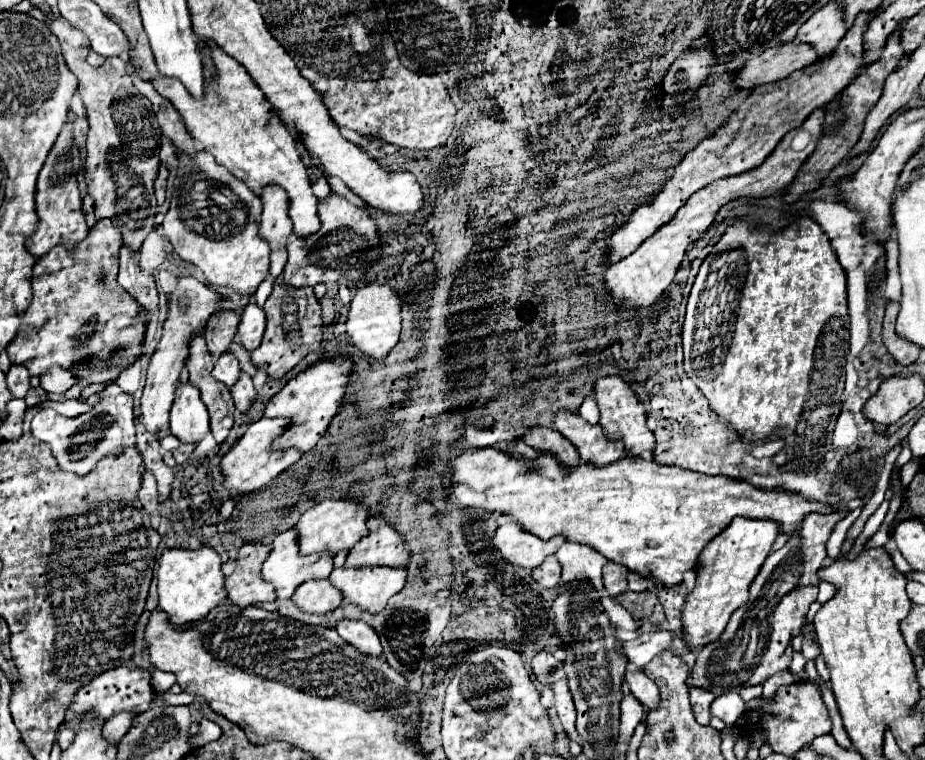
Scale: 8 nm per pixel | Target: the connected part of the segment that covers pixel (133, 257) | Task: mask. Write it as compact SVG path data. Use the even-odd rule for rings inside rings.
M128 247L120 249L120 273L118 283L124 287L146 311L146 321L152 319L152 315L158 311L158 291L152 275L146 275L138 265L140 253L130 251Z

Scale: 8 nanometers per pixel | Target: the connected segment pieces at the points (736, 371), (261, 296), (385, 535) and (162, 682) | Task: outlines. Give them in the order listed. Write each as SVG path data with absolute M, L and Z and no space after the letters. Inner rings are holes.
M808 217L776 235L770 235L768 229L752 229L740 219L728 227L716 247L730 249L730 253L708 257L690 291L682 327L684 371L706 395L712 411L722 421L730 423L740 437L750 433L752 441L764 441L772 437L774 431L784 431L780 437L784 439L784 447L792 449L792 473L808 473L820 459L828 429L836 421L836 409L840 413L850 337L846 275L832 251L828 235L824 235L822 227ZM744 253L748 255L748 275L744 275L744 281L738 281L736 275L744 269Z
M267 278L259 285L255 293L256 304L259 307L263 307L264 303L270 296L273 289L273 283L274 283L273 279Z
M382 515L368 519L370 535L360 539L356 547L350 549L346 567L364 567L364 565L384 565L400 567L410 563L410 549L404 545L400 533L382 519Z
M154 671L152 673L152 685L154 685L156 693L168 691L174 683L176 683L176 677L172 673L166 673L166 671Z

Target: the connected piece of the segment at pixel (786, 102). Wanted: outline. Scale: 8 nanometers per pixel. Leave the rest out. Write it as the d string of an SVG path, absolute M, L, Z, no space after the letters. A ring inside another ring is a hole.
M866 13L858 15L854 27L844 35L844 39L840 41L840 45L832 57L824 57L800 71L794 71L786 79L764 85L764 93L752 91L748 95L748 99L722 123L722 127L714 135L706 137L694 149L690 149L682 157L682 161L676 165L672 177L664 183L664 187L654 197L654 201L650 201L648 205L640 205L612 233L610 241L606 243L608 251L604 251L604 255L608 255L608 265L618 263L626 255L632 255L632 251L636 251L640 247L640 243L644 243L648 237L652 237L652 233L656 233L664 223L670 223L674 219L676 211L690 199L692 193L700 191L702 187L706 187L708 183L712 183L716 179L738 175L738 173L758 167L766 159L766 155L770 155L774 151L778 141L788 131L798 129L814 109L830 103L838 93L842 93L844 87L848 87L860 71L860 63L864 57L862 35L868 27L868 21L874 15L876 13L872 13L870 17Z

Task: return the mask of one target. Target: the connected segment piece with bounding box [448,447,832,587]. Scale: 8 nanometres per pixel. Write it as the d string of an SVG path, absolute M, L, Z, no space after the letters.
M468 449L464 453L460 453L458 457L452 459L452 467L454 467L454 487L452 487L452 495L448 497L450 503L458 503L462 507L478 507L478 509L488 509L488 511L498 511L498 513L506 513L510 517L514 517L528 533L532 535L538 535L540 539L548 541L550 537L554 535L564 535L568 541L576 541L576 543L586 543L590 547L594 547L598 553L602 553L606 559L614 561L614 563L620 563L624 565L628 571L634 571L646 579L660 579L664 581L666 585L678 585L682 583L682 575L686 571L692 571L692 569L698 569L700 565L700 553L702 549L718 535L722 533L722 529L726 529L732 519L738 515L738 517L746 517L746 519L770 519L770 521L776 521L778 527L780 527L780 533L782 535L796 535L796 531L800 529L800 523L810 515L810 513L828 513L832 511L832 505L828 503L820 503L820 501L814 501L814 499L804 499L800 497L798 493L784 493L784 491L764 491L760 487L754 487L746 481L736 481L736 479L730 479L730 477L710 477L710 475L704 475L704 473L696 473L696 471L688 471L688 469L680 469L680 467L666 467L666 465L660 465L656 461L646 461L642 457L636 457L636 459L622 459L618 463L612 463L612 465L606 465L606 467L594 467L594 465L586 465L582 463L580 467L576 467L574 471L566 471L558 459L554 455L546 455L546 453L540 453L538 459L534 461L526 461L522 457L512 457L512 455L506 455L504 451L498 451L498 449Z

